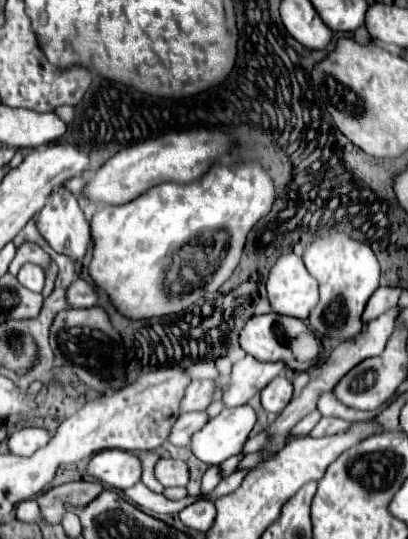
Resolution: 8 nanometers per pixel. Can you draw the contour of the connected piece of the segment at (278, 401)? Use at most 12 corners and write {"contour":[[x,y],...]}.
{"contour":[[275,377],[261,391],[261,405],[281,413],[293,395],[287,377]]}

